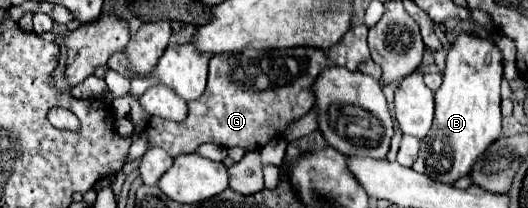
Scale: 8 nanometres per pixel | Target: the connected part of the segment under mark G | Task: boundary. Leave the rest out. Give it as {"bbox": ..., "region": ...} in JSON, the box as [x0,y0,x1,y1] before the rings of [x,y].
{"bbox":[161,26,369,154],"region":[[[353,26],[347,34],[329,48],[285,48],[285,50],[243,50],[241,54],[217,54],[209,62],[209,80],[207,90],[197,102],[189,102],[189,114],[183,122],[163,122],[161,128],[161,148],[169,154],[183,154],[193,152],[199,144],[211,142],[221,148],[239,146],[245,152],[261,150],[269,140],[279,138],[287,132],[287,128],[305,116],[311,106],[315,104],[313,84],[317,76],[329,66],[345,66],[351,72],[359,70],[359,64],[367,62],[369,48],[367,48],[367,26]]]}

